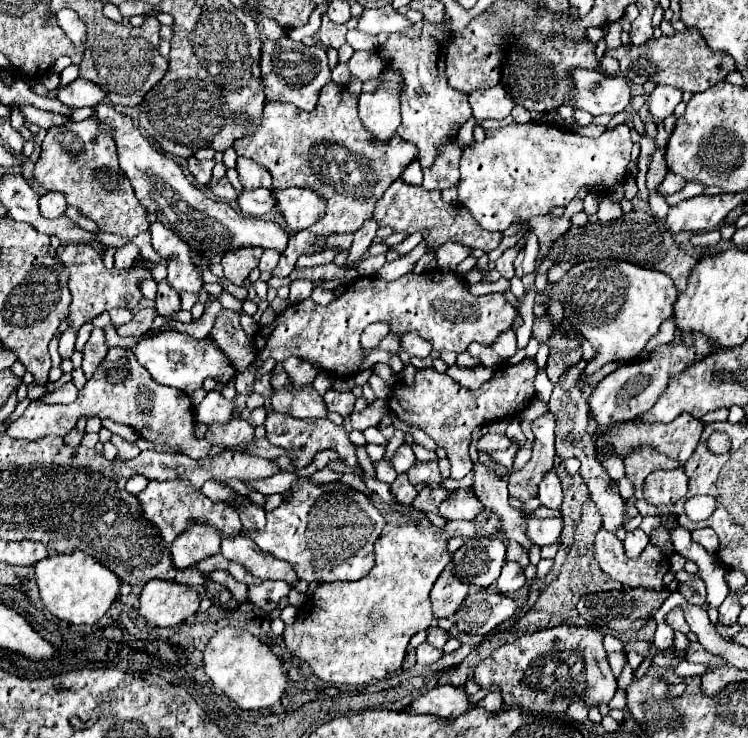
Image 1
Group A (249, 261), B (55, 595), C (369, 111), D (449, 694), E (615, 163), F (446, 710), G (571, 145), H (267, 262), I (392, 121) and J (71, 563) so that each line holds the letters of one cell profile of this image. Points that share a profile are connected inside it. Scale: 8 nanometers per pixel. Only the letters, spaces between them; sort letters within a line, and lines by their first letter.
A
B J
C I
D F
E G
H

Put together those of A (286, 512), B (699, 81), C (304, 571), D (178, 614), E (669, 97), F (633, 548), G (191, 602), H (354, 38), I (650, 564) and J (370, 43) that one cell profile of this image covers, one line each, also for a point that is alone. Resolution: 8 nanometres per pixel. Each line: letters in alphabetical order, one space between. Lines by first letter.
A C
B
D G
E
F
H J
I

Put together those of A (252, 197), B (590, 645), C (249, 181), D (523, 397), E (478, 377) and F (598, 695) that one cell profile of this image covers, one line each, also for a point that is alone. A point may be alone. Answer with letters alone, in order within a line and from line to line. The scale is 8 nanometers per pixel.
A
B F
C
D
E

